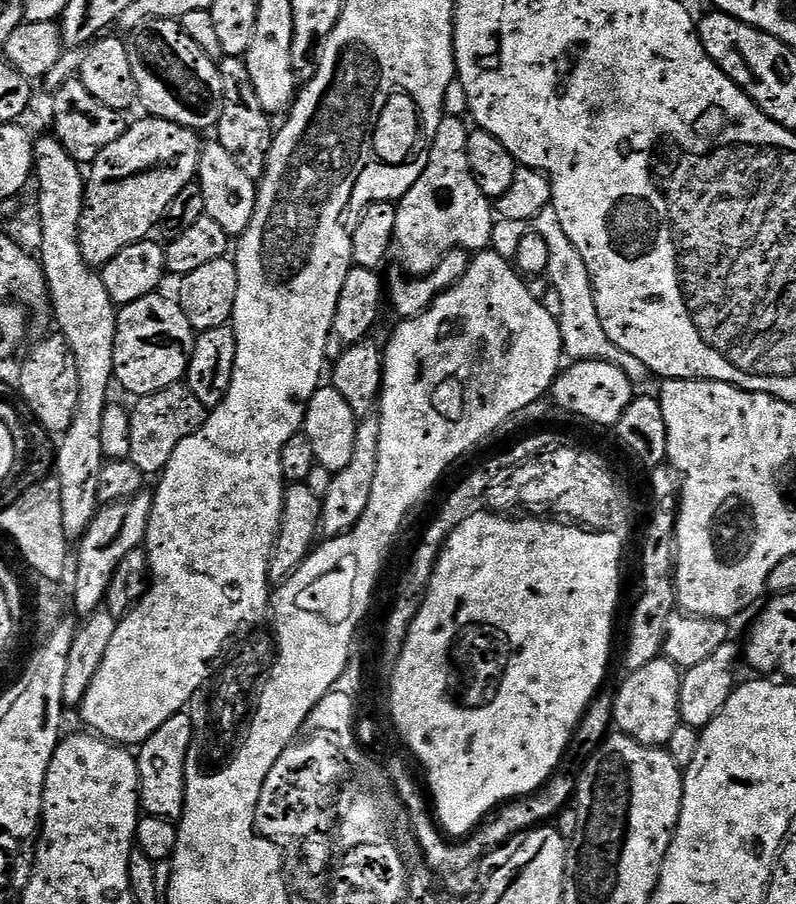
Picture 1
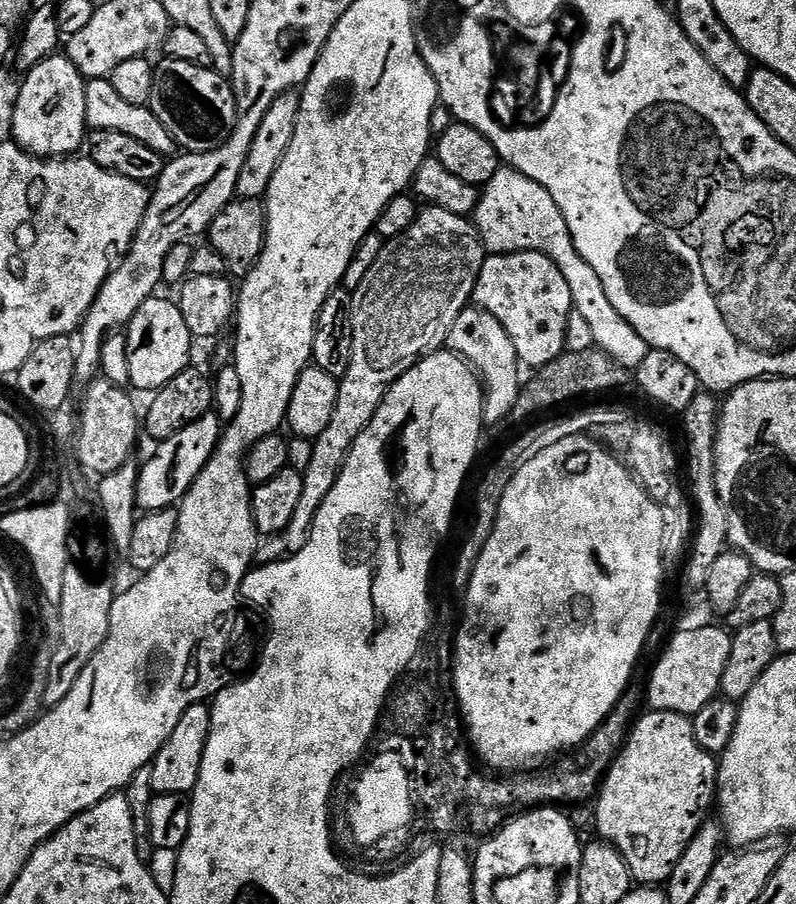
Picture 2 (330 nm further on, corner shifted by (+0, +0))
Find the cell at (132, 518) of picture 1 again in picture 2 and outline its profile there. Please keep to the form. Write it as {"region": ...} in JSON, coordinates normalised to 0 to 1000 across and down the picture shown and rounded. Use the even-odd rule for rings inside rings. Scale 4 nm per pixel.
{"region":[[[263,458],[249,467],[239,467],[234,476],[224,476],[219,485],[209,485],[195,492],[196,501],[180,514],[175,514],[173,538],[171,539],[171,561],[177,567],[197,566],[205,562],[225,559],[231,548],[244,538],[249,524],[264,511],[276,488],[279,467]]]}

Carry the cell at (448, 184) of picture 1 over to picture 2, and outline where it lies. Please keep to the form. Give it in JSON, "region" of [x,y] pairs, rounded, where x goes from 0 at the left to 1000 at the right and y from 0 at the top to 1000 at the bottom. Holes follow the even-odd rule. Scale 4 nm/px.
{"region":[[[533,228],[526,231],[520,241],[520,250],[515,250],[515,254],[510,254],[505,259],[496,261],[494,265],[486,267],[480,277],[480,281],[475,281],[475,290],[470,290],[470,294],[465,294],[465,299],[460,299],[460,308],[455,308],[455,312],[442,323],[442,399],[435,409],[432,416],[426,417],[427,430],[425,431],[425,445],[420,449],[420,459],[415,461],[415,471],[410,471],[410,476],[405,476],[405,480],[392,488],[394,493],[394,507],[389,507],[389,515],[384,515],[382,521],[382,537],[379,538],[379,551],[374,554],[369,573],[364,573],[364,582],[359,582],[359,586],[354,586],[347,593],[338,593],[322,607],[322,619],[327,624],[347,624],[351,619],[359,619],[363,615],[374,613],[374,608],[379,608],[379,604],[384,604],[387,593],[392,588],[392,579],[399,569],[399,564],[410,555],[410,551],[415,548],[415,542],[420,542],[420,533],[425,533],[425,529],[430,524],[430,520],[435,515],[435,507],[440,502],[440,498],[445,493],[445,489],[450,489],[450,480],[455,480],[455,476],[460,476],[460,471],[465,471],[465,467],[470,462],[470,458],[477,452],[477,447],[482,442],[482,438],[487,434],[489,428],[500,418],[505,418],[505,414],[510,414],[528,398],[535,397],[543,390],[554,388],[562,382],[565,364],[570,362],[570,356],[575,353],[575,347],[580,347],[580,343],[589,340],[593,331],[593,322],[601,312],[601,303],[606,299],[609,285],[608,269],[603,267],[603,259],[598,254],[598,249],[589,240],[577,239],[575,237],[565,237],[565,232],[555,232],[541,228]]]}

